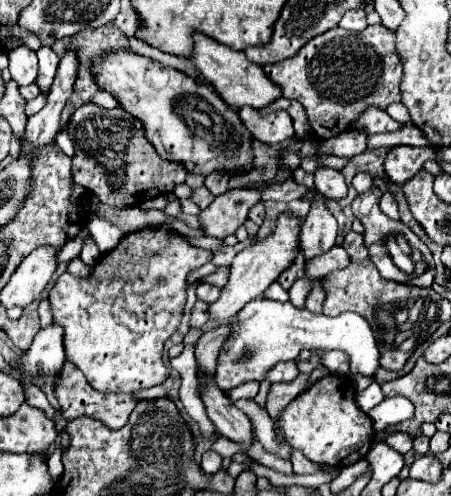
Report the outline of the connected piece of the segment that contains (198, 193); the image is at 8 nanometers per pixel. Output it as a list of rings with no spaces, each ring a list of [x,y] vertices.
[[[204,187],[194,189],[194,191],[192,191],[192,195],[190,195],[188,199],[190,199],[190,201],[194,201],[200,209],[208,207],[208,205],[214,201],[214,197],[212,197],[212,195],[208,195],[208,189],[204,189]]]

